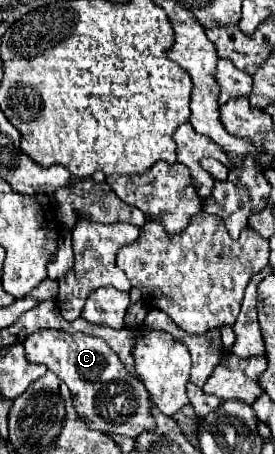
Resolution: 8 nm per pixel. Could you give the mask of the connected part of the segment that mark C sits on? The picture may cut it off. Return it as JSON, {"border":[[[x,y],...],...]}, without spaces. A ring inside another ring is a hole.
{"border":[[[37,330],[27,336],[23,346],[29,362],[45,364],[47,370],[57,374],[57,378],[69,386],[73,406],[91,430],[111,436],[123,434],[129,438],[137,438],[143,432],[155,432],[151,400],[143,382],[125,370],[119,356],[105,340],[81,332],[67,334],[63,330]]]}

